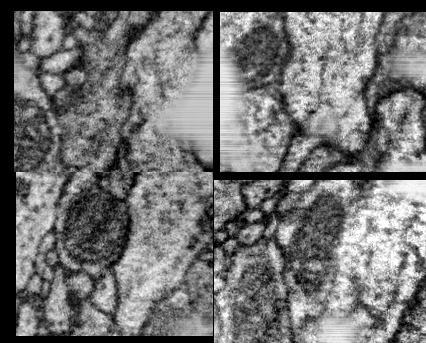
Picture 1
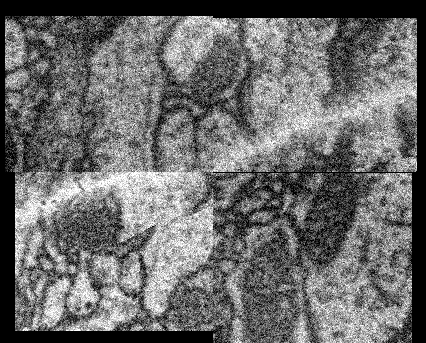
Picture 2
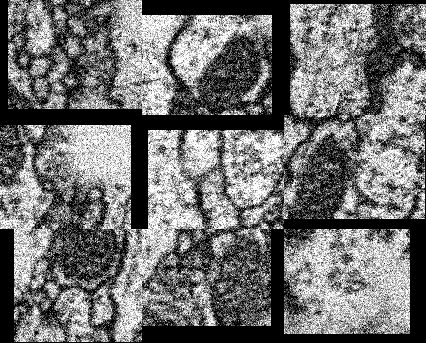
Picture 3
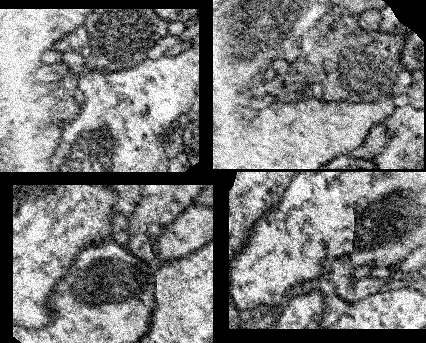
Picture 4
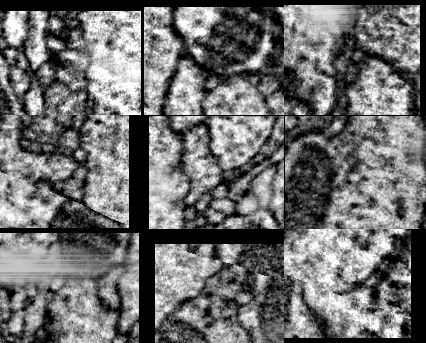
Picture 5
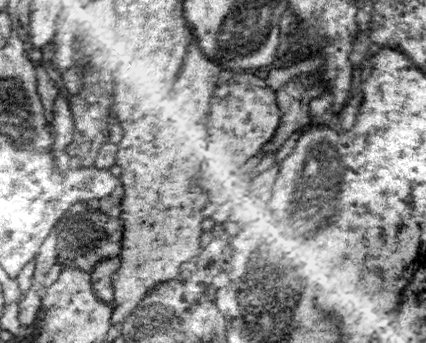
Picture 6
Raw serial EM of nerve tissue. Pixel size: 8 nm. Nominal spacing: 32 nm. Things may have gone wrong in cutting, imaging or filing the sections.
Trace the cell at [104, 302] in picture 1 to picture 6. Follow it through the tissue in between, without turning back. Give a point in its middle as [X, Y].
[102, 278]

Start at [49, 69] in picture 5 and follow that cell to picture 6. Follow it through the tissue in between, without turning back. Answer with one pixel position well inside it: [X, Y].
[73, 79]

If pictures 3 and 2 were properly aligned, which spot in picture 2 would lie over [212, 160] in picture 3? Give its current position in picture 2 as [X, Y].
[187, 157]

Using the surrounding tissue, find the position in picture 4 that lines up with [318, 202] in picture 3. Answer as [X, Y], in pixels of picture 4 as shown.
[408, 207]

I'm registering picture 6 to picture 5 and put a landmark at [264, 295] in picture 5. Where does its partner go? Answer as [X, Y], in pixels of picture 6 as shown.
[241, 279]

